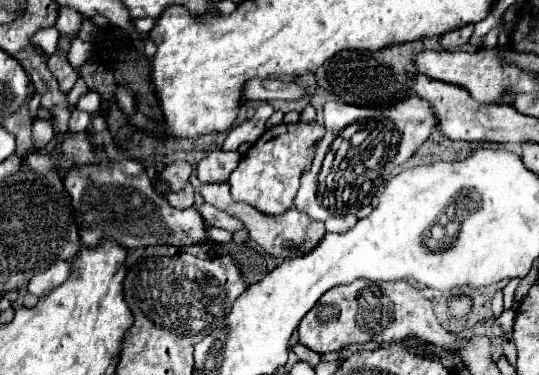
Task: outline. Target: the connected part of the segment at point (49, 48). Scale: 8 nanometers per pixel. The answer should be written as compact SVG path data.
M51 27L38 30L31 39L32 44L39 45L48 55L52 55L55 53L55 44L57 44L57 41L58 30Z

